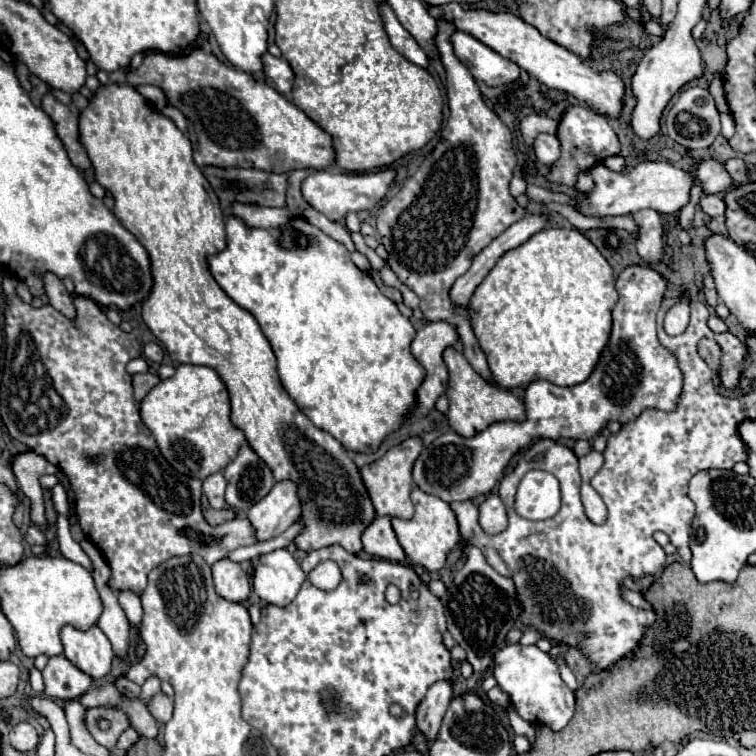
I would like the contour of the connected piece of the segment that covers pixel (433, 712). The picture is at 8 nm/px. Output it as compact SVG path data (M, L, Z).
M435 682L427 690L425 698L417 704L417 714L415 714L417 716L417 730L427 740L435 740L451 696L453 696L453 690L451 690L449 682Z

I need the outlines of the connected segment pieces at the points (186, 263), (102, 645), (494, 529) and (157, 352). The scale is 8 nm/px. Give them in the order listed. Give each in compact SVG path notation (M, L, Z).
M107 84L107 86L101 86L93 98L89 100L87 108L81 110L79 114L79 140L81 144L85 146L89 158L91 158L91 164L95 168L95 178L97 182L109 190L115 198L115 216L117 220L145 246L147 254L149 254L149 262L151 262L151 276L153 276L153 286L151 286L151 292L147 296L147 300L143 302L141 306L141 314L143 314L143 320L145 324L149 326L149 330L163 342L163 346L167 348L169 356L173 362L179 362L179 364L203 364L203 366L211 366L213 370L217 370L217 374L221 376L221 380L225 382L227 390L229 390L229 396L231 396L231 420L237 428L241 428L245 432L245 438L247 442L251 444L251 448L255 448L255 452L267 462L267 466L273 470L273 476L275 480L285 480L285 478L291 478L299 484L299 496L303 500L303 518L307 520L307 528L295 538L295 544L297 548L309 552L309 550L319 550L319 548L325 548L325 546L331 546L331 544L339 544L343 546L347 552L353 552L353 554L359 554L363 550L361 546L361 532L363 532L363 524L367 524L367 520L371 520L371 516L375 514L375 508L367 496L367 490L361 482L361 476L359 476L359 468L353 464L349 452L343 450L343 446L325 430L317 428L299 408L297 404L291 400L291 396L285 392L281 380L279 380L279 374L277 374L277 358L271 350L271 344L269 340L265 338L265 334L261 332L257 320L247 312L243 310L239 304L235 304L223 290L221 286L215 282L215 278L211 276L209 268L207 268L207 256L209 254L215 254L215 252L221 252L227 242L225 242L225 216L221 212L221 206L219 206L219 198L215 196L215 192L211 190L211 184L209 180L203 176L203 170L193 162L193 148L191 148L191 142L189 138L175 126L175 122L167 116L163 116L161 112L157 112L155 108L151 108L151 104L147 102L147 98L143 98L131 84Z
M63 626L61 642L65 648L63 654L95 680L103 678L111 670L113 648L99 626L91 626L87 630Z
M489 496L481 506L479 506L479 524L481 528L495 536L507 528L507 512L499 496Z
M147 342L143 352L145 352L145 358L149 358L153 362L161 362L161 358L163 358L163 350L161 350L161 346L157 342Z

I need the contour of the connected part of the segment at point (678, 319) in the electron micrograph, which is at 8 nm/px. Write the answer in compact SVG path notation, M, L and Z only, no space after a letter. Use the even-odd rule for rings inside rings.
M679 302L665 316L665 332L667 334L683 334L687 324L689 324L687 302Z

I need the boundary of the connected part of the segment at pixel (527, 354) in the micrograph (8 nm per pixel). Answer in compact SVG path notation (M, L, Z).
M545 228L537 234L533 234L525 244L521 244L513 250L507 250L497 260L497 264L491 268L491 272L485 276L485 280L475 288L475 292L471 296L471 304L469 304L469 316L471 316L471 326L473 326L473 332L475 332L475 338L479 340L479 346L487 356L493 380L501 388L507 388L507 390L525 388L533 380L549 380L557 386L575 386L575 384L581 384L583 380L589 378L589 374L593 372L593 368L599 360L603 346L607 344L607 338L609 338L609 332L611 332L611 310L613 310L617 298L619 298L619 294L615 290L615 278L613 278L611 266L607 264L607 260L599 254L599 250L579 230Z

